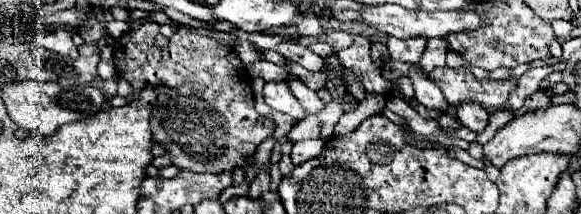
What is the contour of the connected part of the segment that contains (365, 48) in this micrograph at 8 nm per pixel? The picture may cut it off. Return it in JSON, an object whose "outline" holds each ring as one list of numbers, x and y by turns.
{"outline":[[353,36,353,44,339,52,339,60,347,70,357,74,367,92,389,94,391,84,381,76,381,68,371,60,371,44,363,36]]}

